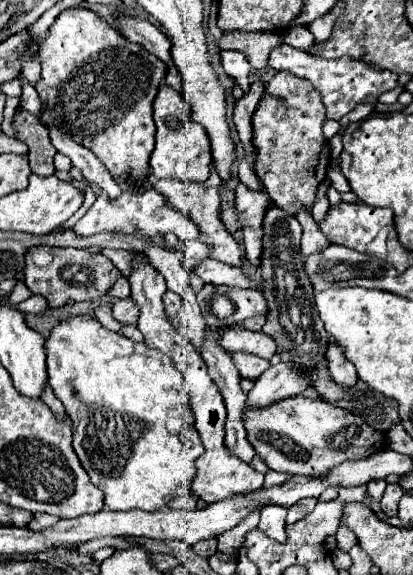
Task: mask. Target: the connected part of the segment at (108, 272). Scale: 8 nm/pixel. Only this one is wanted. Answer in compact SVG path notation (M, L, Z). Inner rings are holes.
M38 246L26 254L24 280L32 294L40 294L48 300L50 308L60 308L68 300L84 302L106 298L112 284L122 276L122 272L102 254L92 254L80 248L51 248Z

